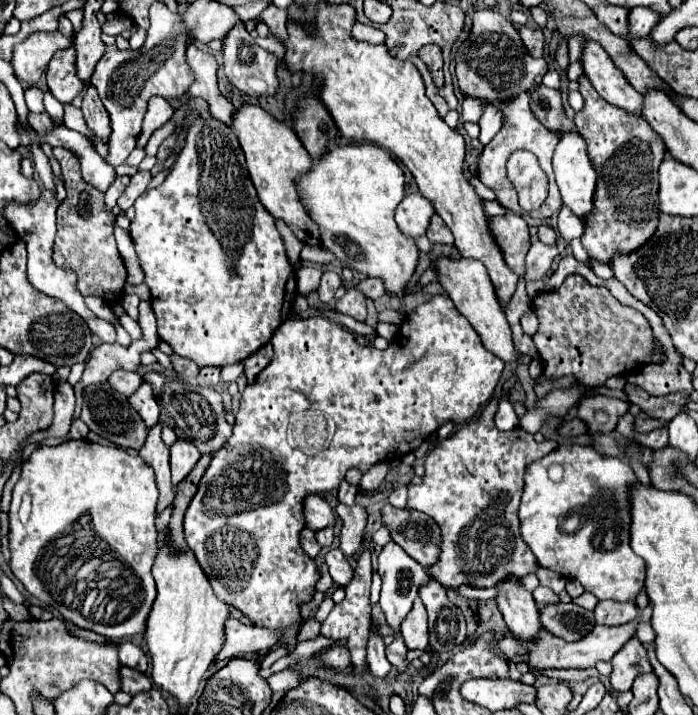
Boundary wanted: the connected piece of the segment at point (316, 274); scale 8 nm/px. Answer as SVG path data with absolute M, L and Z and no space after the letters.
M315 267L297 269L297 291L303 293L303 295L317 291L319 279L321 279L321 271L315 269Z

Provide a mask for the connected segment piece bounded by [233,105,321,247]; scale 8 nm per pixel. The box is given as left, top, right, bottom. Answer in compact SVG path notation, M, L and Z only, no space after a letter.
M241 105L237 109L237 115L233 117L233 131L239 137L243 153L247 157L247 169L257 189L261 205L275 219L283 219L299 241L303 241L305 245L315 245L315 247L321 245L319 225L311 219L311 215L303 207L295 187L295 179L299 175L309 173L313 167L313 161L309 159L309 153L305 151L305 147L301 147L301 141L297 139L295 131L275 121L265 109L257 105Z

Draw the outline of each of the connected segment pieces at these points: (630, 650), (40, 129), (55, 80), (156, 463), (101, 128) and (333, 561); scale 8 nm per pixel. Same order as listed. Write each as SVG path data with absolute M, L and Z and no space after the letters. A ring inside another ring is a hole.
M633 637L625 647L621 647L621 651L617 651L617 655L611 659L611 665L613 673L609 679L611 679L611 691L615 693L629 691L637 675L651 671L645 647L637 641L637 637Z
M29 113L29 123L41 135L45 135L47 131L51 131L55 127L53 121L51 121L51 117L47 113L39 113L39 115L37 113Z
M73 47L53 55L47 69L47 85L51 95L61 103L73 103L83 93L85 85L77 79L73 67Z
M155 425L145 445L139 449L139 457L149 463L155 469L155 481L159 487L159 503L157 503L157 517L163 509L167 509L173 503L173 487L171 487L171 471L169 471L169 447L161 439L161 425Z
M93 85L87 87L85 95L83 95L83 103L81 103L81 109L83 109L83 115L85 115L85 121L87 121L87 127L93 129L103 141L107 141L109 137L109 115L97 95L97 89Z
M331 549L331 551L325 555L325 563L329 565L331 577L333 577L341 587L347 587L347 585L353 581L355 571L353 571L349 559L347 559L339 549Z

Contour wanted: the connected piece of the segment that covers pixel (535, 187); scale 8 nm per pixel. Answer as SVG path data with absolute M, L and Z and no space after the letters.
M515 151L507 159L507 177L517 189L519 205L525 211L539 209L541 203L547 199L549 181L545 171L539 167L537 157L531 151Z

